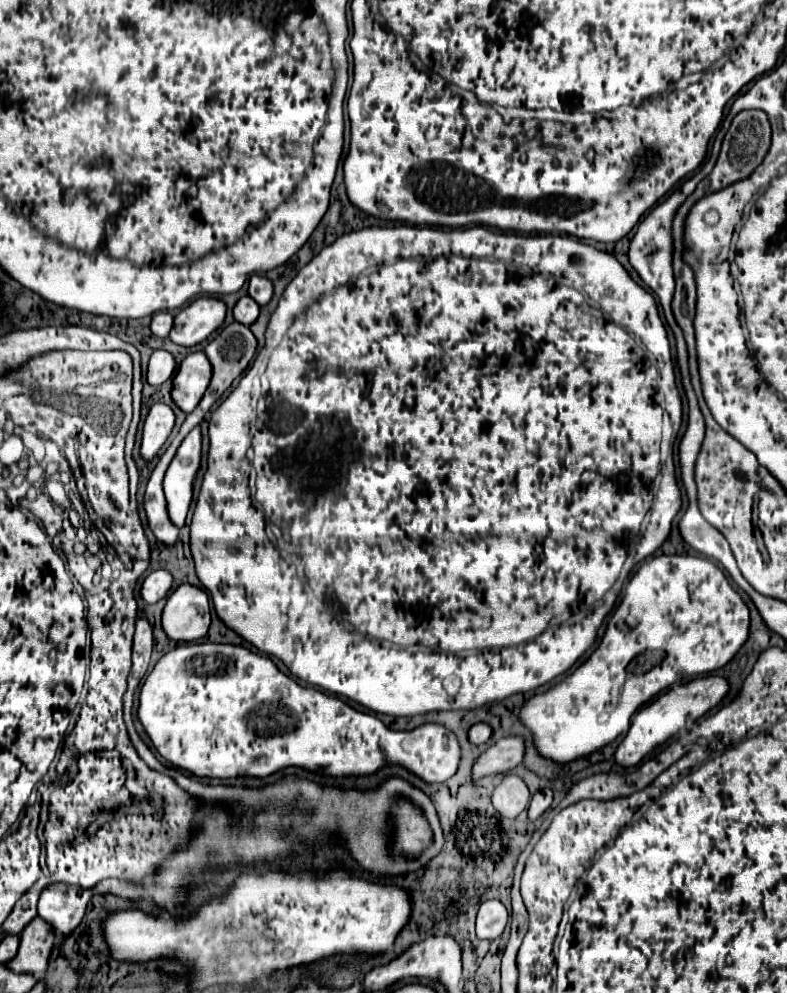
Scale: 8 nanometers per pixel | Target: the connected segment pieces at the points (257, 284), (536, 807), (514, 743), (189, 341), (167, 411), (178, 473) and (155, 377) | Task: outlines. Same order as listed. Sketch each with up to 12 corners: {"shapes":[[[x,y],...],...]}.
{"shapes":[[[263,275],[249,279],[249,295],[259,305],[267,305],[273,283]],[[551,789],[535,793],[529,819],[541,817],[551,807]],[[521,735],[491,745],[473,765],[473,777],[509,773],[525,757]],[[199,297],[177,315],[169,339],[183,347],[205,341],[227,305]],[[155,403],[145,419],[141,455],[149,461],[167,441],[175,413]],[[201,427],[183,439],[163,479],[169,517],[183,527],[201,469]],[[165,349],[153,351],[147,381],[155,387],[175,373],[175,357]]]}

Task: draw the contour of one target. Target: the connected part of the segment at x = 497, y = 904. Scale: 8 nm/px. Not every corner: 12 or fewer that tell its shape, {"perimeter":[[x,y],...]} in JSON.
{"perimeter":[[497,899],[483,901],[477,937],[497,939],[507,925],[507,909]]}

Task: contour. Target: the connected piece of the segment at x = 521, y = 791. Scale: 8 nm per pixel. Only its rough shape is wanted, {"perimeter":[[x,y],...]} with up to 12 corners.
{"perimeter":[[505,775],[493,791],[501,817],[517,817],[529,805],[527,783]]}

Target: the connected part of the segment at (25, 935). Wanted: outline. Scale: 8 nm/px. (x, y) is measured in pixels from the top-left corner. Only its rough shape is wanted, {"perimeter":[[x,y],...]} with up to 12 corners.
{"perimeter":[[35,917],[21,931],[19,953],[9,967],[47,971],[57,929]]}

